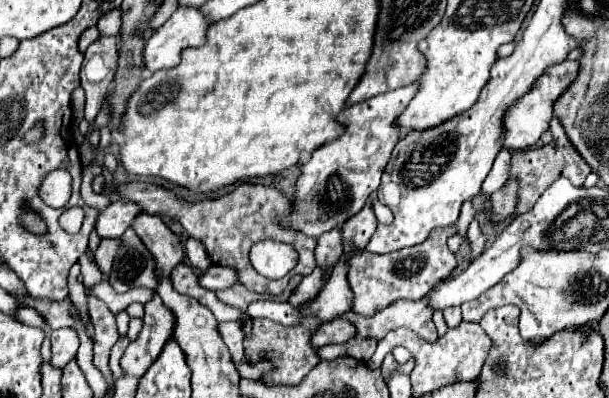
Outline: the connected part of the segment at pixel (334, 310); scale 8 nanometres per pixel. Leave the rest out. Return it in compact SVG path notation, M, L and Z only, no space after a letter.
M341 257L341 261L333 269L327 285L317 295L317 299L311 303L311 307L309 307L311 315L319 317L321 321L331 321L331 319L341 317L343 313L351 311L353 291L347 281L347 269L349 269L349 263L345 261L345 257Z

